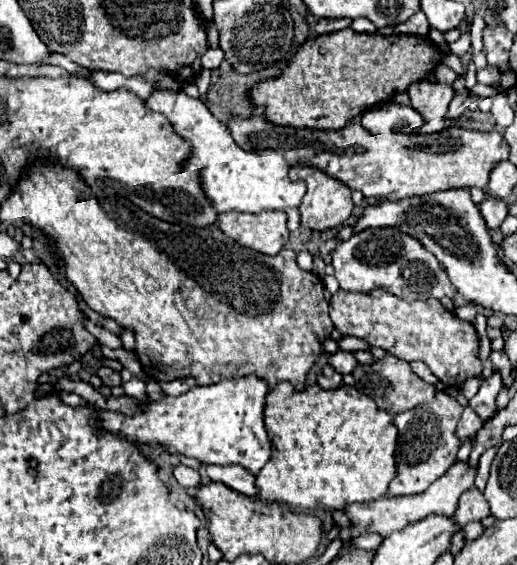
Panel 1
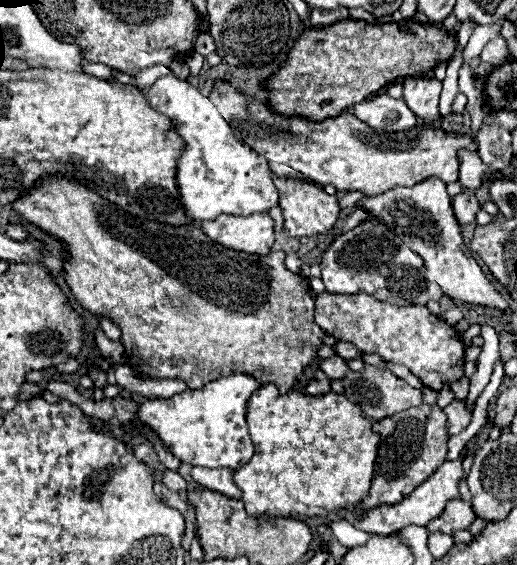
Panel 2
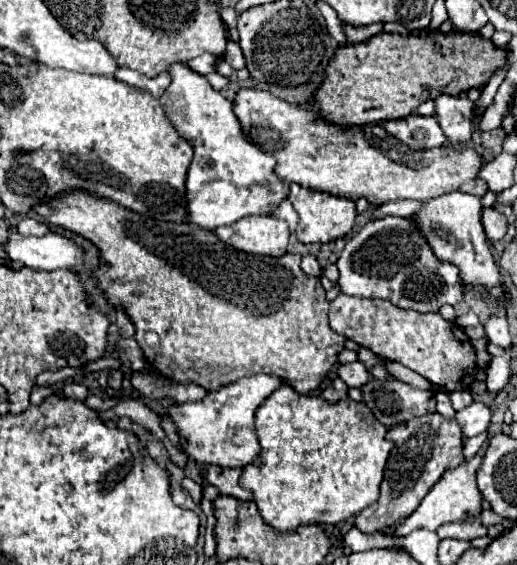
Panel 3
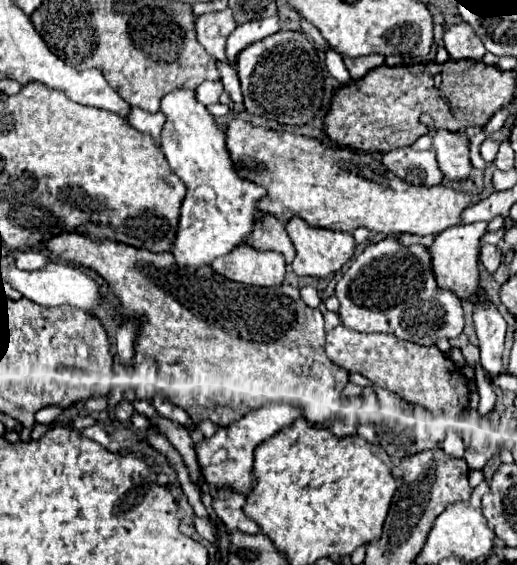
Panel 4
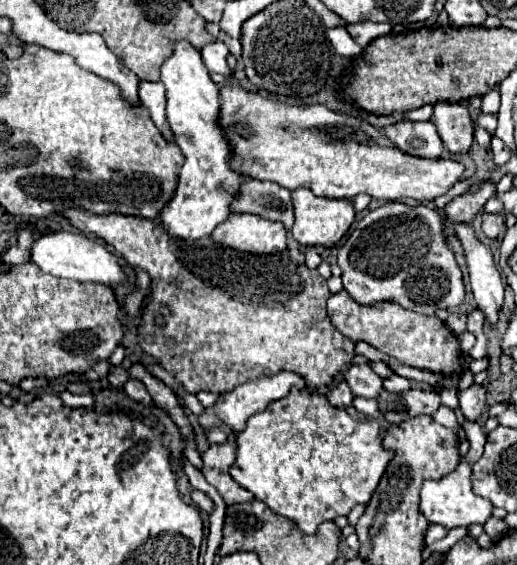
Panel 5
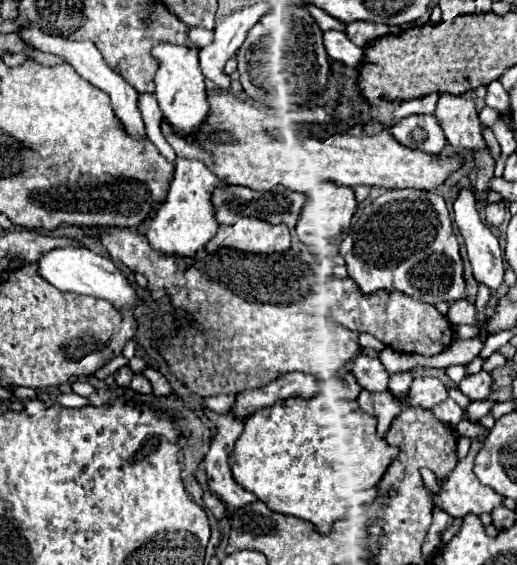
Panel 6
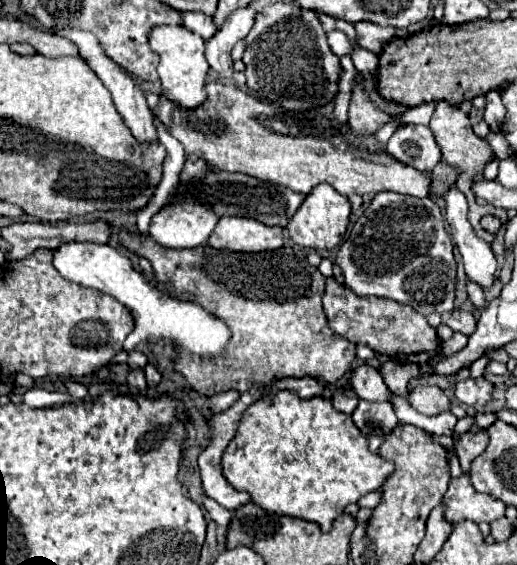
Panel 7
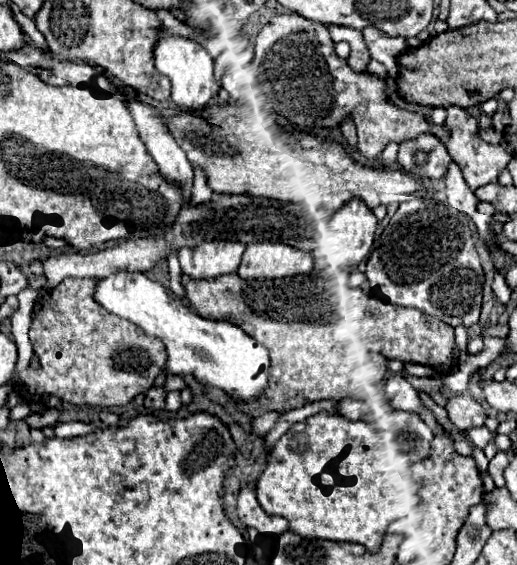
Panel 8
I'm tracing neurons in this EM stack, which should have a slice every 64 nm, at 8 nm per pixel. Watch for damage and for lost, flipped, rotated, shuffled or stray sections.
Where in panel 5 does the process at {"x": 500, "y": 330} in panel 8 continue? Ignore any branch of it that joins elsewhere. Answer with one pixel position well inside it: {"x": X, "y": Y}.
{"x": 457, "y": 321}

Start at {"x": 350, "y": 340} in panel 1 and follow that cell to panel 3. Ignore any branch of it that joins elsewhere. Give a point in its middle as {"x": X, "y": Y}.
{"x": 366, "y": 357}

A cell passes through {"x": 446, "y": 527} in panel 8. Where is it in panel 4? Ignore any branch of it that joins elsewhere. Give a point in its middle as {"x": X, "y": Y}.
{"x": 431, "y": 481}

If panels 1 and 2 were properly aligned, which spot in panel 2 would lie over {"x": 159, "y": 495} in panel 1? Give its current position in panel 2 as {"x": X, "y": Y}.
{"x": 143, "y": 497}

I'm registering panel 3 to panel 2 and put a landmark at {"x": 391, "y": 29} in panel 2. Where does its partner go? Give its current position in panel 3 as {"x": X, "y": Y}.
{"x": 423, "y": 44}

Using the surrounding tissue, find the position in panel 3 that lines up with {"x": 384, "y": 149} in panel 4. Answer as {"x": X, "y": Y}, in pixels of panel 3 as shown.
{"x": 386, "y": 116}

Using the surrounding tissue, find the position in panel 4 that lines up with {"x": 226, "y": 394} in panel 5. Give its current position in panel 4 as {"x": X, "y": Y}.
{"x": 233, "y": 427}

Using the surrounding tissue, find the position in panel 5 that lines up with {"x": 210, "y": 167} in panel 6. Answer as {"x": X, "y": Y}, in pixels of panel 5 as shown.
{"x": 214, "y": 157}

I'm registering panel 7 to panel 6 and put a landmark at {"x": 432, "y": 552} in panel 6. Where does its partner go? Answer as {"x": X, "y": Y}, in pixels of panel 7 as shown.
{"x": 428, "y": 562}

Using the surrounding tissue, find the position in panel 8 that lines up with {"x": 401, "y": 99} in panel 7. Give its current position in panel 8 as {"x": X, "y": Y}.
{"x": 410, "y": 105}

